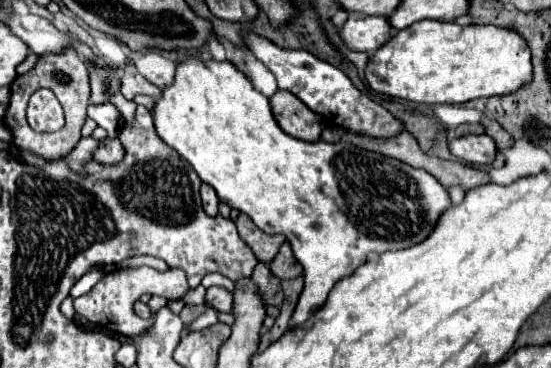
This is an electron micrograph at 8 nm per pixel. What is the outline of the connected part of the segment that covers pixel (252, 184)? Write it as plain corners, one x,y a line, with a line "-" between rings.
188,57
178,63
176,77
162,89
152,115
160,139
176,149
204,183
216,189
222,203
246,213
262,231
282,233
290,241
294,257
304,267
304,291
288,329
304,325
324,305
334,283
364,265
368,253
398,251
424,241
440,213
452,205
446,187
424,169
414,169
344,141
330,145
326,141
308,143
290,137
276,123
270,99
256,91
248,77
230,61
208,59
204,63
200,57

